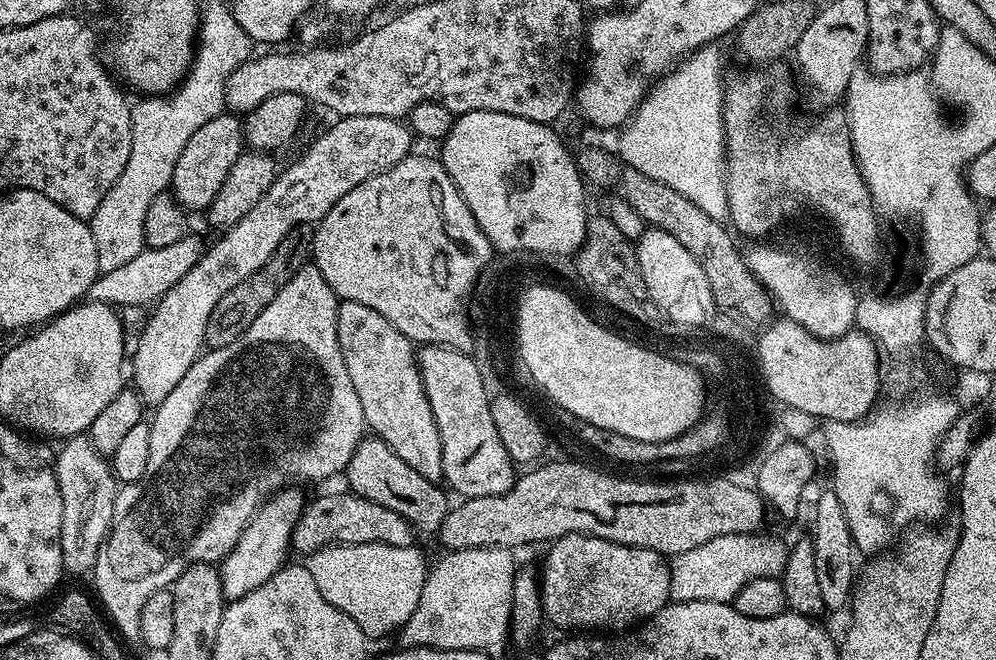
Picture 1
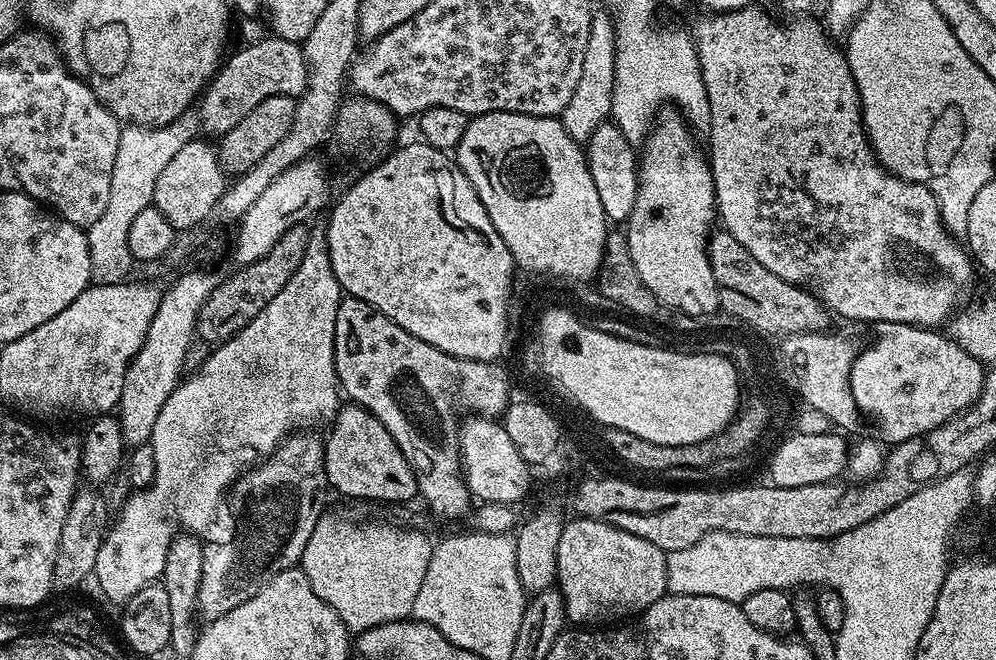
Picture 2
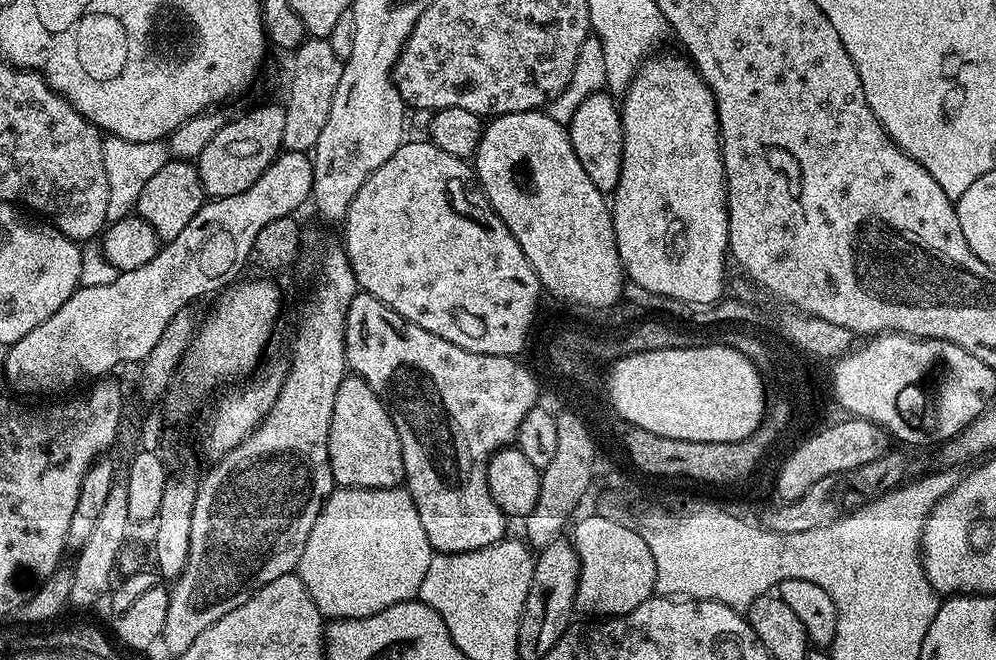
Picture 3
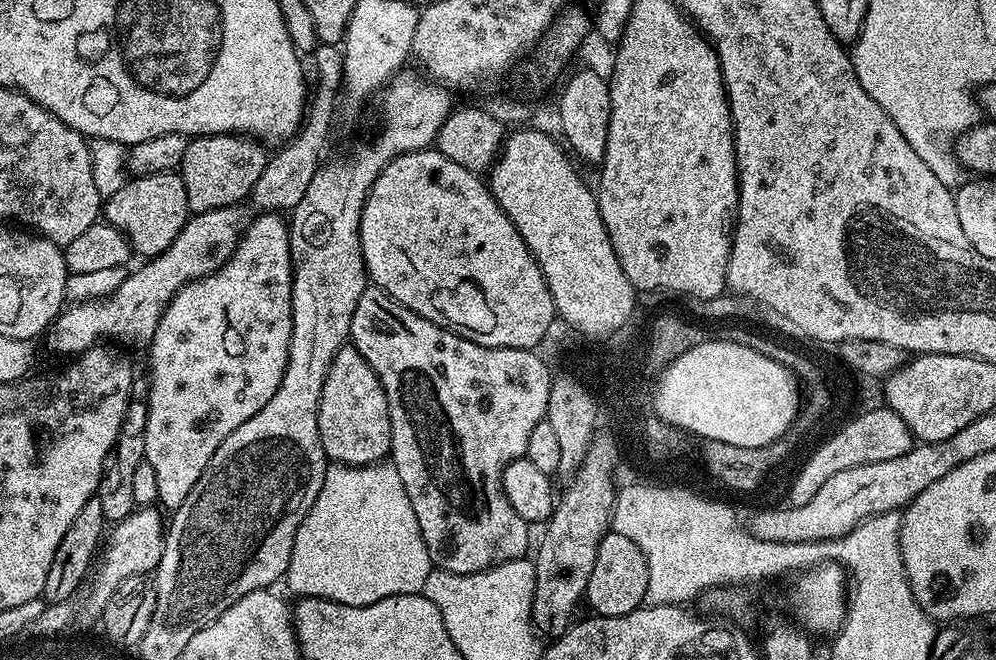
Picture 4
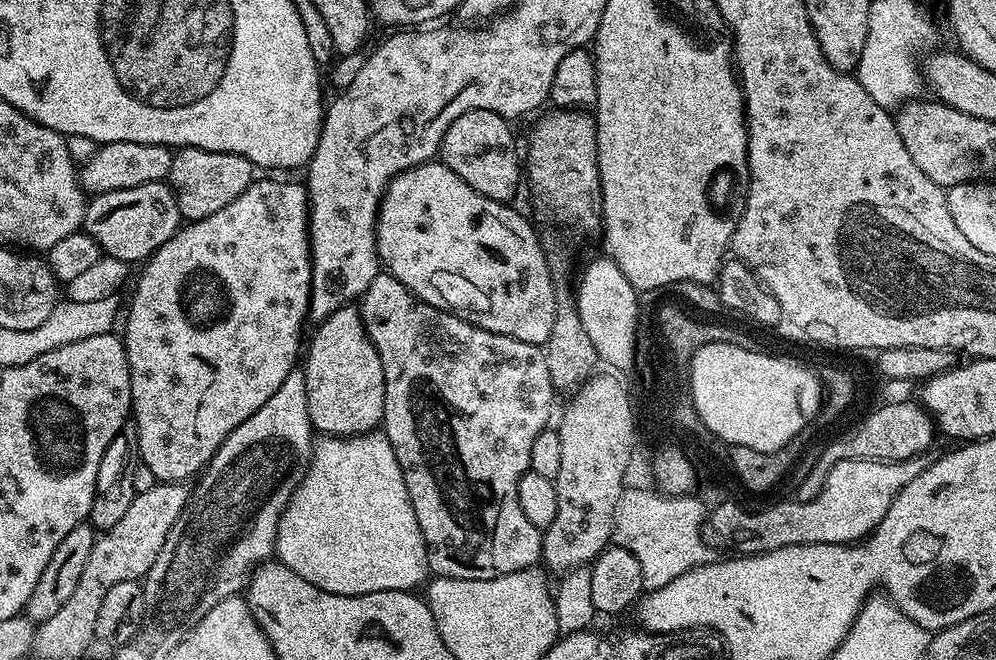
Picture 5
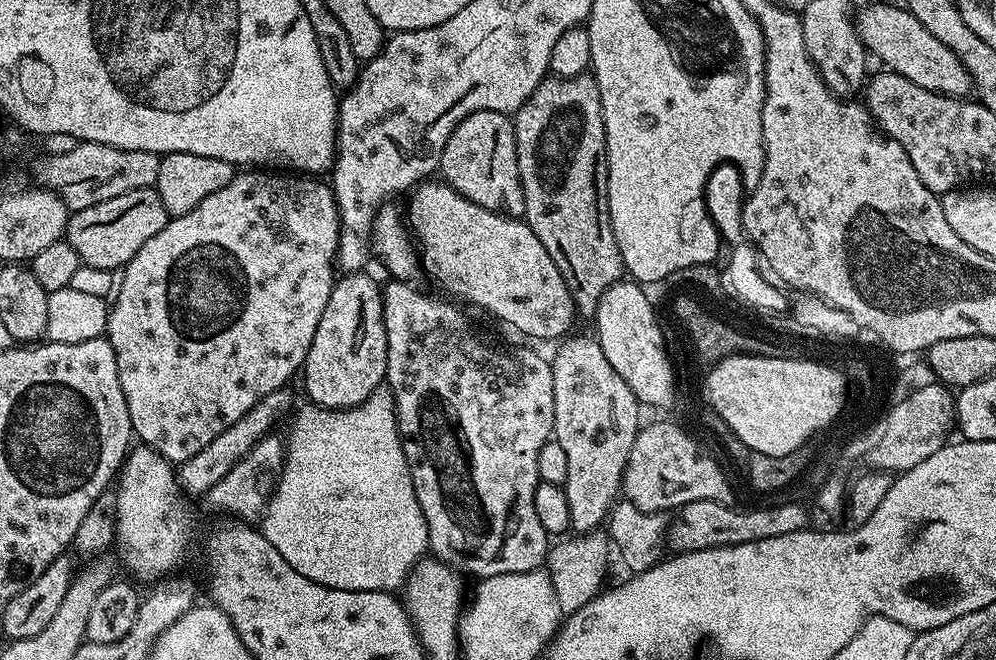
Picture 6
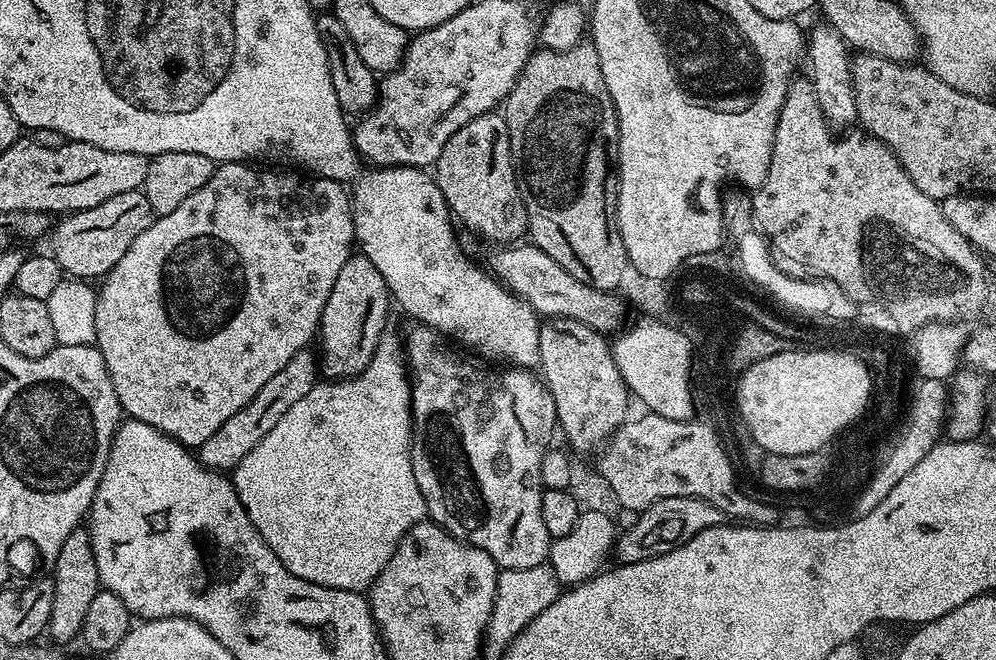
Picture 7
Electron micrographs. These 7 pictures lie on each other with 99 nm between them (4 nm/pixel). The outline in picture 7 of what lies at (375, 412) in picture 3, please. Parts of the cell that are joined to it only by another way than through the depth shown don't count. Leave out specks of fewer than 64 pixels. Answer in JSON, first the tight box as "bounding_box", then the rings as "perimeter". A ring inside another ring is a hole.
{"bounding_box":[318,254,390,380],"perimeter":[[[363,254],[348,256],[330,289],[330,298],[326,298],[318,329],[318,356],[325,377],[347,380],[370,366],[370,358],[374,358],[374,350],[387,329],[388,304],[390,308],[388,287],[378,274],[378,266]]]}

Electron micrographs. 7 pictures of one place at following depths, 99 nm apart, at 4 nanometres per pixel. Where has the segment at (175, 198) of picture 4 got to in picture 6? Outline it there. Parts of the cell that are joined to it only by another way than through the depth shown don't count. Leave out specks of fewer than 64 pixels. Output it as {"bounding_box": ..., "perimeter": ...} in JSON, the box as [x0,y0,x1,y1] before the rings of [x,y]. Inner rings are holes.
{"bounding_box":[66,188,169,272],"perimeter":[[[155,188],[130,190],[130,194],[118,194],[118,198],[106,198],[106,202],[98,202],[98,206],[86,206],[86,210],[71,213],[66,239],[74,246],[74,254],[78,254],[81,264],[112,272],[123,269],[158,230],[166,227],[169,219]]]}

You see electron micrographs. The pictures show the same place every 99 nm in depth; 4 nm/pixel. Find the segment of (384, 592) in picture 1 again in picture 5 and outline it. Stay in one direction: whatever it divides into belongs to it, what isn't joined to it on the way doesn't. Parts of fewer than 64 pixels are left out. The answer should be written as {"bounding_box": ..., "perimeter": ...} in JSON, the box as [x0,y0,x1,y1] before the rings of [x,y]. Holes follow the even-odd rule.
{"bounding_box":[276,430,429,596],"perimeter":[[[373,430],[360,436],[321,435],[312,445],[312,462],[304,481],[296,488],[286,510],[280,515],[276,535],[279,563],[284,564],[298,578],[314,582],[330,594],[361,596],[382,590],[406,592],[416,590],[429,575],[428,547],[418,526],[394,446],[390,446],[383,431]]]}

